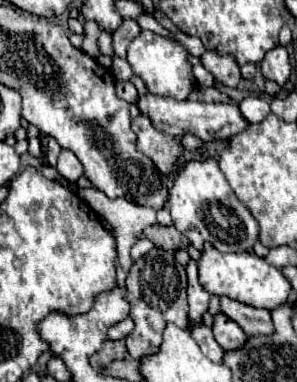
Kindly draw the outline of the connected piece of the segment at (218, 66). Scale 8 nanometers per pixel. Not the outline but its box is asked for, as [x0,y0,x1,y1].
[201,51,241,87]

